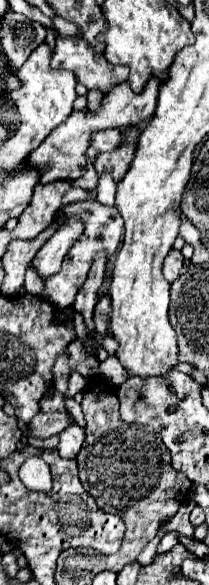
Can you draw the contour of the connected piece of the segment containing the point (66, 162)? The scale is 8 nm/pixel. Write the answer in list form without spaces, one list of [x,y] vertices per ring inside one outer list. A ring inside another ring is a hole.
[[[152,78],[144,92],[142,94],[134,94],[130,84],[124,82],[124,84],[118,84],[116,88],[112,88],[112,92],[108,92],[100,104],[100,108],[96,112],[84,108],[84,110],[74,110],[70,114],[70,118],[60,124],[42,144],[40,148],[36,148],[30,158],[28,158],[28,164],[30,166],[36,166],[40,168],[44,174],[40,178],[40,184],[48,184],[48,182],[56,182],[56,180],[78,180],[84,176],[88,164],[86,164],[86,150],[90,146],[90,136],[92,132],[98,132],[98,130],[110,130],[110,128],[118,128],[118,130],[124,130],[124,128],[130,128],[130,126],[138,126],[146,120],[150,120],[150,116],[154,114],[156,110],[156,102],[158,102],[158,80]]]

